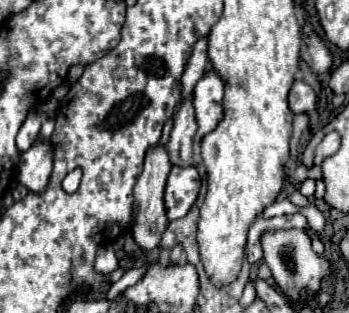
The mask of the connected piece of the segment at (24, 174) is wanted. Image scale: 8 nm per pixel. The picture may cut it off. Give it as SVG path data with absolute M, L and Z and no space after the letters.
M37 138L37 142L21 152L19 160L19 182L31 192L43 192L53 168L51 144Z

